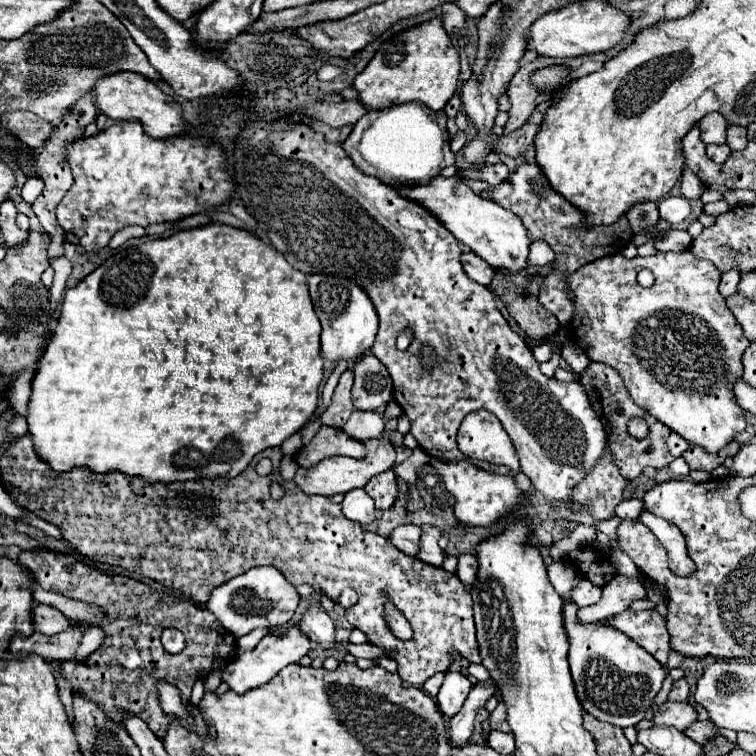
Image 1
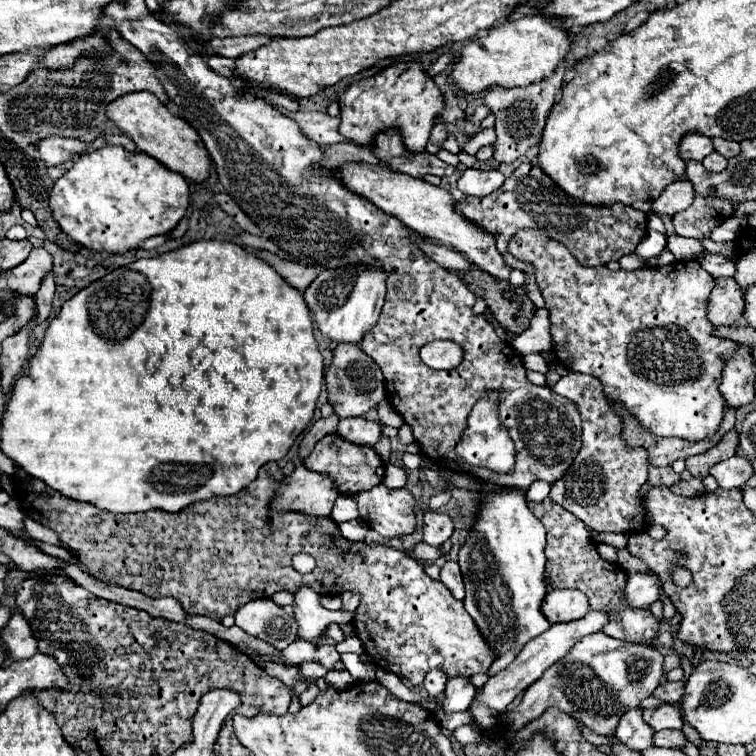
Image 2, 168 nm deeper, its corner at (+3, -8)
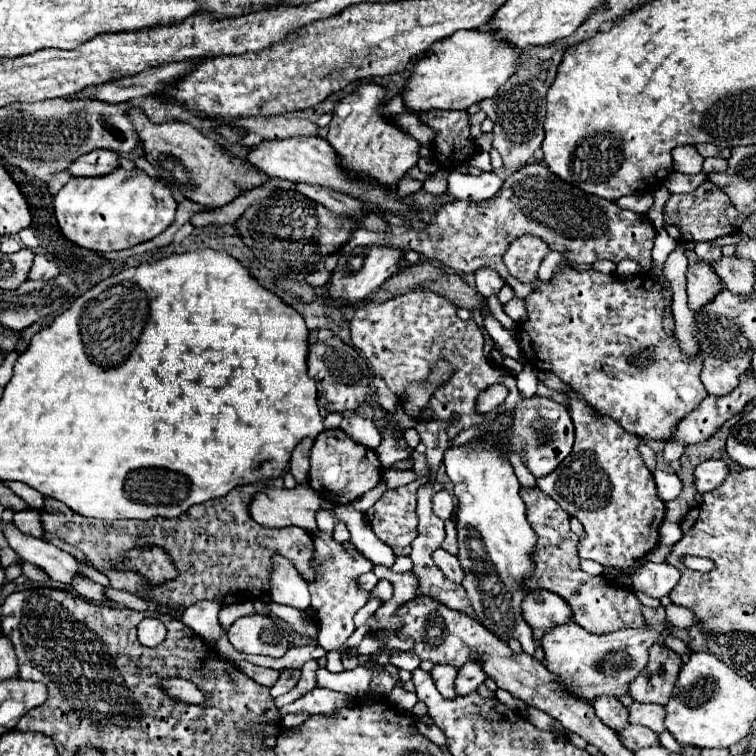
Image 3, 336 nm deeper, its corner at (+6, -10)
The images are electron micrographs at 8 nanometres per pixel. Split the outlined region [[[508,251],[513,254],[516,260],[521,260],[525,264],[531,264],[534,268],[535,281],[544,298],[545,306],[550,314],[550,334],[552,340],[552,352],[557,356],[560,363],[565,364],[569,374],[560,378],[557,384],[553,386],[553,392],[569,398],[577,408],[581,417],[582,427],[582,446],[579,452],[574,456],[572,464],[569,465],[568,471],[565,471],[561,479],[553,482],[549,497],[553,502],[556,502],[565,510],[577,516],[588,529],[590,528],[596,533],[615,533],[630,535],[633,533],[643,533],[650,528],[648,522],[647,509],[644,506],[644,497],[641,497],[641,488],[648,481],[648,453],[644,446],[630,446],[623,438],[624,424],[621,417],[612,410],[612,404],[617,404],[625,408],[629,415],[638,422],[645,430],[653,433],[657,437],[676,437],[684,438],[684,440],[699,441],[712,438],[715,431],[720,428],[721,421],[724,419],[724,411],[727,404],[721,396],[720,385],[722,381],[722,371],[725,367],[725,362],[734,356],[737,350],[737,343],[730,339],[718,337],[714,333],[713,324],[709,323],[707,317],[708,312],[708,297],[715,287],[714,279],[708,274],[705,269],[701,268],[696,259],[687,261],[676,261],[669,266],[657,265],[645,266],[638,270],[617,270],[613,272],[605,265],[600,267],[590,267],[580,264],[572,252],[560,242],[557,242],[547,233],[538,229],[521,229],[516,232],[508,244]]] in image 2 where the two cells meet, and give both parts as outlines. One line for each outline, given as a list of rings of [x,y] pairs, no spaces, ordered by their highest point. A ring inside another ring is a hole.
[[[521,229],[516,232],[508,244],[508,251],[513,254],[516,260],[521,260],[525,264],[531,264],[534,268],[535,281],[544,298],[545,306],[550,314],[550,334],[552,340],[552,352],[557,356],[560,363],[565,364],[568,370],[576,373],[595,376],[603,385],[604,396],[612,404],[617,404],[625,408],[629,415],[638,422],[645,430],[653,433],[657,437],[676,437],[684,440],[699,441],[712,438],[715,431],[720,428],[724,419],[724,411],[727,404],[721,396],[720,385],[722,381],[722,371],[725,362],[734,356],[737,350],[737,343],[730,339],[718,337],[714,333],[713,324],[709,323],[707,317],[708,297],[715,287],[714,279],[705,269],[701,268],[696,259],[687,261],[676,261],[669,266],[657,265],[645,266],[638,270],[617,270],[613,272],[605,265],[600,267],[590,267],[580,264],[572,252],[560,242],[557,242],[547,233],[538,229]]]
[[[570,371],[552,389],[577,405],[581,417],[582,446],[564,476],[550,484],[549,497],[596,533],[643,533],[650,528],[644,497],[641,497],[641,488],[648,481],[650,466],[647,449],[626,443],[623,421],[612,410],[612,403],[604,396],[603,385],[595,376]]]

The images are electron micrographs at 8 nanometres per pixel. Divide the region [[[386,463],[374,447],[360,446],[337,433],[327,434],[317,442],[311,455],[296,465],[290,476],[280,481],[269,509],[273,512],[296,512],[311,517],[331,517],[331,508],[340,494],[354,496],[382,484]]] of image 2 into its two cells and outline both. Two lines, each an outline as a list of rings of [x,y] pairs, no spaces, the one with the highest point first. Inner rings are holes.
[[[337,433],[327,434],[320,442],[317,442],[311,455],[302,461],[305,468],[310,472],[317,472],[330,477],[337,487],[337,491],[345,496],[354,496],[358,492],[366,492],[367,489],[375,488],[382,484],[386,463],[375,452],[374,447],[360,446],[345,440]]]
[[[303,463],[280,481],[269,509],[273,512],[296,512],[311,517],[331,517],[331,508],[340,493],[330,477],[310,472]]]

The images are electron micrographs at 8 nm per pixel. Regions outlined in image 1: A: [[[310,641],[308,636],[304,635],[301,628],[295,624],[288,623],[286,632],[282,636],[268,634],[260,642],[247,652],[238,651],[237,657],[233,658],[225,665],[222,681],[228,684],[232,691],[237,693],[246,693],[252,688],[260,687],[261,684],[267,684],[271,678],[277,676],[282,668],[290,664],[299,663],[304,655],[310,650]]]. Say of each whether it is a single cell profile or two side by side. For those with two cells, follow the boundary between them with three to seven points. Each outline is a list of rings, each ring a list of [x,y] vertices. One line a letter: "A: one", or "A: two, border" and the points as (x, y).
A: one

